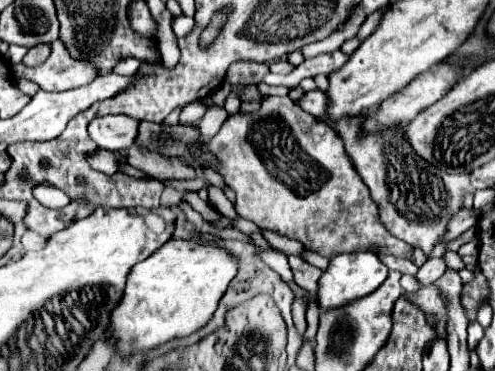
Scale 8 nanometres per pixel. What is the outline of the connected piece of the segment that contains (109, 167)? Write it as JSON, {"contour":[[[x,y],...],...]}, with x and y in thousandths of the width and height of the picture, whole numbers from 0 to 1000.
{"contour":[[[200,402],[192,418],[184,418],[184,429],[180,429],[180,439],[184,439],[184,450],[188,456],[196,456],[196,461],[204,461],[204,466],[220,466],[220,472],[228,472],[228,466],[236,466],[240,461],[240,434],[253,434],[257,439],[257,423],[248,418],[248,412],[224,412],[224,407],[208,407],[208,402]]]}

